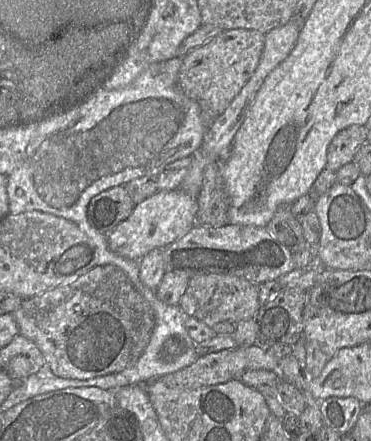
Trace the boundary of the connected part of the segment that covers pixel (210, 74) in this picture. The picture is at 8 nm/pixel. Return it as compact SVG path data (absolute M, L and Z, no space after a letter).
M227 29L181 56L182 63L177 84L199 105L206 131L255 72L264 48L264 41L265 33L257 30Z

